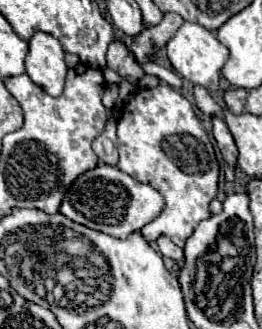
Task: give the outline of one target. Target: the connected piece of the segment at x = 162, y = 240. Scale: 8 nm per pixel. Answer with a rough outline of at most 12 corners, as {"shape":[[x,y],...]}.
{"shape":[[160,236],[158,244],[162,256],[176,262],[184,260],[182,248],[170,238]]}

